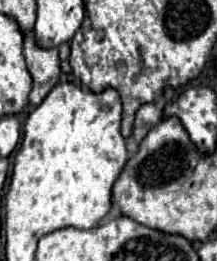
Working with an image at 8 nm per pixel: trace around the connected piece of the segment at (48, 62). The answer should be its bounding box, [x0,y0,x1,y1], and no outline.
[24,32,60,108]

